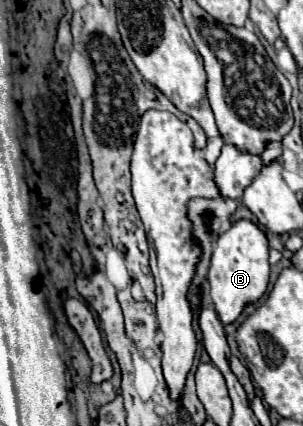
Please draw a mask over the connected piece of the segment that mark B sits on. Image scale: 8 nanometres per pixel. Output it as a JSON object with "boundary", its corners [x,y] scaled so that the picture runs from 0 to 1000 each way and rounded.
{"boundary":[[[818,514],[772,519],[759,538],[719,556],[700,594],[693,636],[686,636],[686,669],[693,669],[686,688],[713,716],[733,758],[779,754],[818,711],[851,707],[878,688],[878,669],[891,650],[884,589],[891,580],[884,580],[878,542],[851,523]]]}

